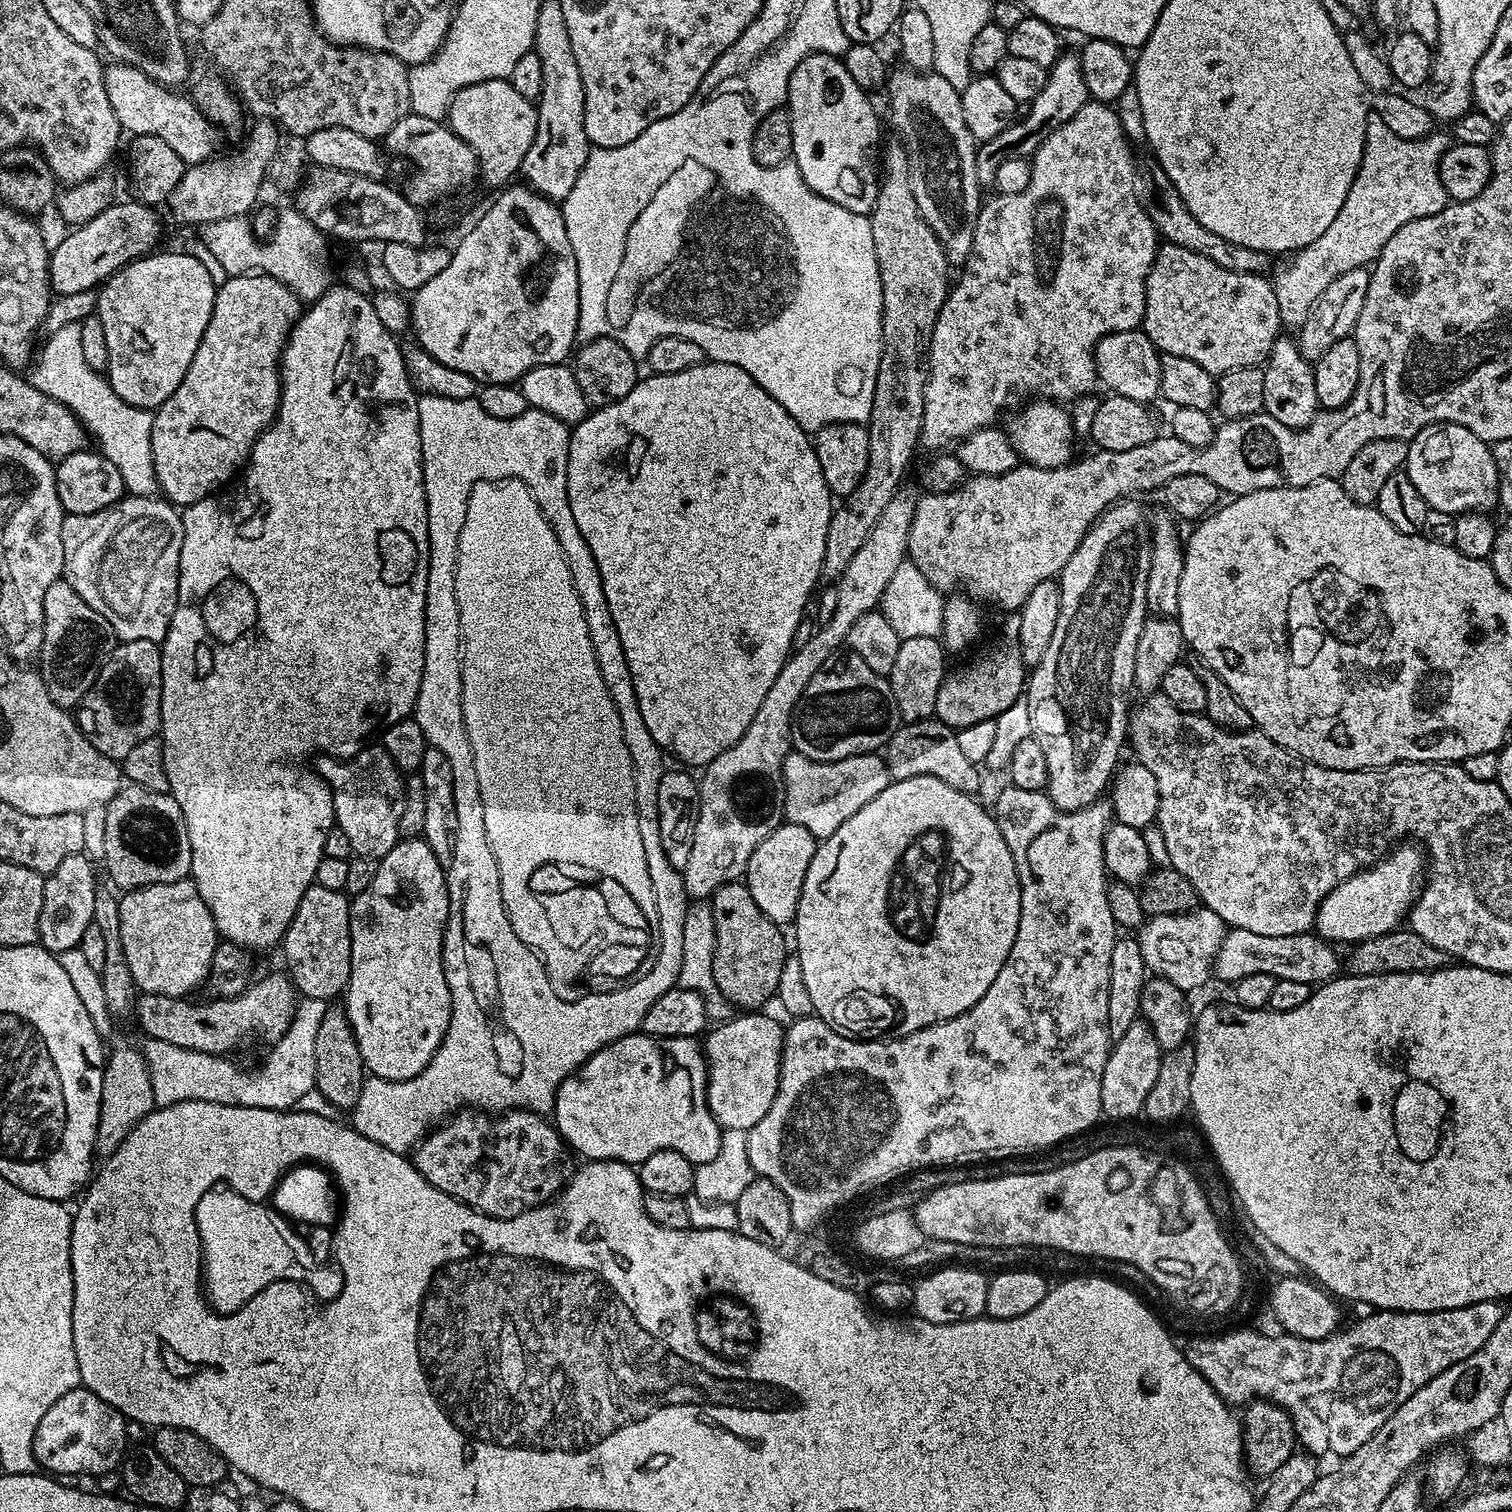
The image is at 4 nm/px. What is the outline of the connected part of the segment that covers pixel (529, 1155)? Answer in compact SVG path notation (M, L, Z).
M514 1108L511 1112L489 1114L479 1110L461 1110L445 1119L435 1130L428 1133L414 1149L416 1169L442 1194L450 1194L458 1202L470 1206L494 1218L514 1218L526 1210L547 1204L564 1187L569 1175L566 1147L555 1123L548 1124L538 1112L526 1112Z

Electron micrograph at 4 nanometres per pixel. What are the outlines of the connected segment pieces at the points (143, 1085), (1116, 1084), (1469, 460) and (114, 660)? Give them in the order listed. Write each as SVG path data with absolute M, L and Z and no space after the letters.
M116 1048L107 1053L102 1064L104 1077L102 1078L102 1102L98 1110L98 1130L96 1131L95 1155L100 1158L112 1156L118 1146L142 1122L142 1118L149 1116L156 1104L154 1090L150 1086L150 1074L144 1062L143 1051L136 1048Z
M1143 1018L1136 1020L1130 1026L1130 1030L1126 1030L1126 1034L1122 1034L1122 1038L1118 1038L1112 1045L1106 1058L1106 1070L1102 1070L1102 1113L1105 1117L1109 1116L1112 1122L1132 1122L1139 1117L1144 1110L1144 1103L1150 1094L1150 1090L1154 1090L1154 1082L1158 1082L1158 1049L1154 1036L1154 1030L1148 1025Z
M1431 424L1422 430L1418 430L1418 434L1408 441L1408 456L1404 460L1403 471L1408 473L1410 482L1414 482L1414 490L1418 490L1418 494L1422 494L1422 498L1428 504L1429 509L1433 513L1445 512L1449 518L1455 518L1461 512L1483 512L1487 513L1488 508L1496 508L1500 499L1500 475L1498 474L1498 466L1494 462L1494 454L1490 445L1482 438L1478 438L1478 434L1470 434L1470 430L1466 430L1466 426L1458 426L1457 424Z
M145 640L117 643L102 666L92 689L85 694L75 713L84 737L106 758L122 762L138 742L160 731L162 702L162 648Z

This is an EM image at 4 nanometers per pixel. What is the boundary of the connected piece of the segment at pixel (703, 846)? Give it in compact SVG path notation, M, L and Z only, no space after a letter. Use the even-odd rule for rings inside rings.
M907 486L897 489L874 523L858 552L834 584L838 603L830 622L819 625L816 633L789 656L778 670L770 694L758 706L754 722L746 726L746 734L718 758L711 760L699 777L700 813L698 826L694 826L694 847L684 867L686 894L693 901L707 901L724 884L739 881L747 873L750 854L784 820L784 760L792 747L792 716L802 698L810 678L822 670L826 661L845 647L850 626L862 614L880 608L880 600L891 589L892 579L905 567L908 555L908 535L914 518L917 497Z

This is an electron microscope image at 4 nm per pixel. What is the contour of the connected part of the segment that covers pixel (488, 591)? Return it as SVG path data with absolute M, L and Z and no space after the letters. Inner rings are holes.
M483 480L470 490L470 498L466 502L466 522L462 522L462 534L458 534L458 554L456 555L456 581L454 590L458 598L458 614L460 615L460 642L462 645L462 659L460 669L462 670L462 714L466 722L466 734L470 738L470 750L474 750L474 770L478 770L478 790L482 790L482 810L486 814L486 838L490 842L490 850L494 850L494 862L498 862L498 878L500 879L500 889L502 890L502 902L506 914L510 918L510 926L514 926L514 934L522 938L522 942L527 948L532 949L541 962L544 963L546 974L550 978L550 986L554 994L563 1000L581 1000L594 994L606 994L619 988L624 988L628 984L633 984L635 980L641 980L650 970L656 961L656 955L660 949L660 935L658 934L658 906L654 906L654 886L650 886L650 869L646 867L646 846L642 846L642 834L638 831L638 810L636 809L636 791L634 790L634 766L630 758L630 750L626 750L626 738L622 730L622 718L618 718L618 710L614 706L614 698L610 690L606 690L606 682L602 678L602 670L598 670L598 658L594 654L594 646L590 642L590 630L586 626L586 614L582 610L582 602L578 598L578 590L574 590L574 578L570 578L570 566L566 566L566 558L562 554L562 546L558 546L558 538L550 526L550 522L542 514L542 510L536 501L536 494L529 490L521 480ZM536 868L556 868L566 880L564 888L560 886L562 878L558 874L558 890L548 890L548 892L528 892L526 880L528 874ZM626 900L634 902L642 912L646 920L638 920L626 916L623 911L626 908Z

